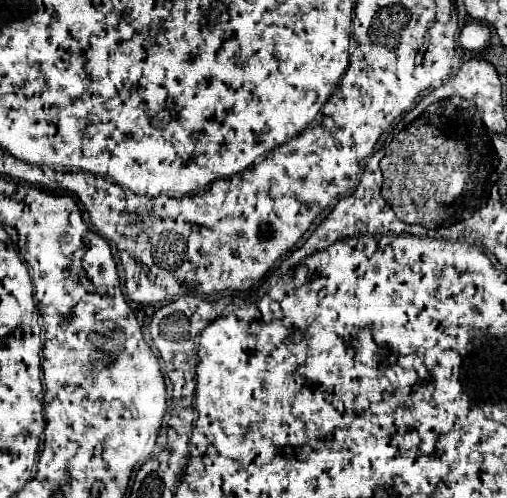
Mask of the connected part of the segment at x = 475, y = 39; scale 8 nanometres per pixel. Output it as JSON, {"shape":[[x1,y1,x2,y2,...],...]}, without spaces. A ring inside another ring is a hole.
{"shape":[[469,22,459,34,459,44,467,50,479,51,487,48,491,38,490,29,481,22]]}

